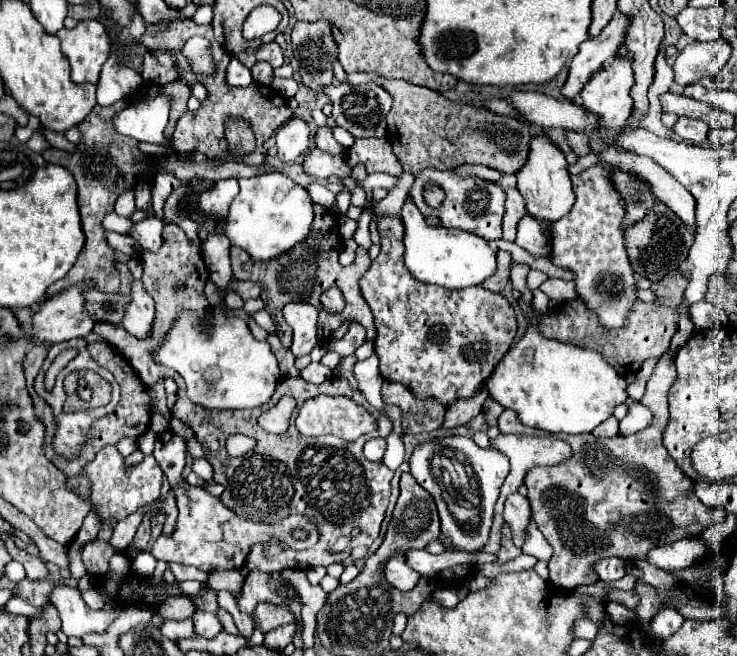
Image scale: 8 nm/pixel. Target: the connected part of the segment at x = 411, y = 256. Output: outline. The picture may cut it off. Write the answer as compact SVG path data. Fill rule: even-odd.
M404 200L402 212L404 220L404 264L414 278L428 284L438 284L448 290L460 290L470 286L482 286L486 278L496 272L496 254L486 246L486 240L458 228L434 228L426 226L422 212L412 204L412 200Z

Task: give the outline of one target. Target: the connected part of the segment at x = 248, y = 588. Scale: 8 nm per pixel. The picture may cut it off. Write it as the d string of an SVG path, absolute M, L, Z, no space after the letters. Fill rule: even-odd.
M250 572L244 580L242 594L238 600L238 610L250 615L260 602L274 602L274 604L284 604L282 598L278 598L270 588L268 588L268 574L264 572Z

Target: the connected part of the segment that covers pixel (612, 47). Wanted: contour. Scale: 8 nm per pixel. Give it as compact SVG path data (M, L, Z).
M616 14L604 28L604 32L600 32L600 36L596 36L596 40L588 38L580 44L580 52L574 56L574 60L570 62L570 72L568 72L568 80L562 88L564 98L568 100L578 100L580 90L584 88L584 84L588 82L588 78L606 62L610 60L620 46L624 44L624 36L628 32L628 16L624 14Z

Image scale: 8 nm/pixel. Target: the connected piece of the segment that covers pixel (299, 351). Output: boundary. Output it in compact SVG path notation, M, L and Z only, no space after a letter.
M307 301L290 302L284 306L282 310L286 322L292 326L294 330L294 342L292 342L292 354L296 358L306 356L312 352L312 348L316 346L316 318L318 318L318 310Z

